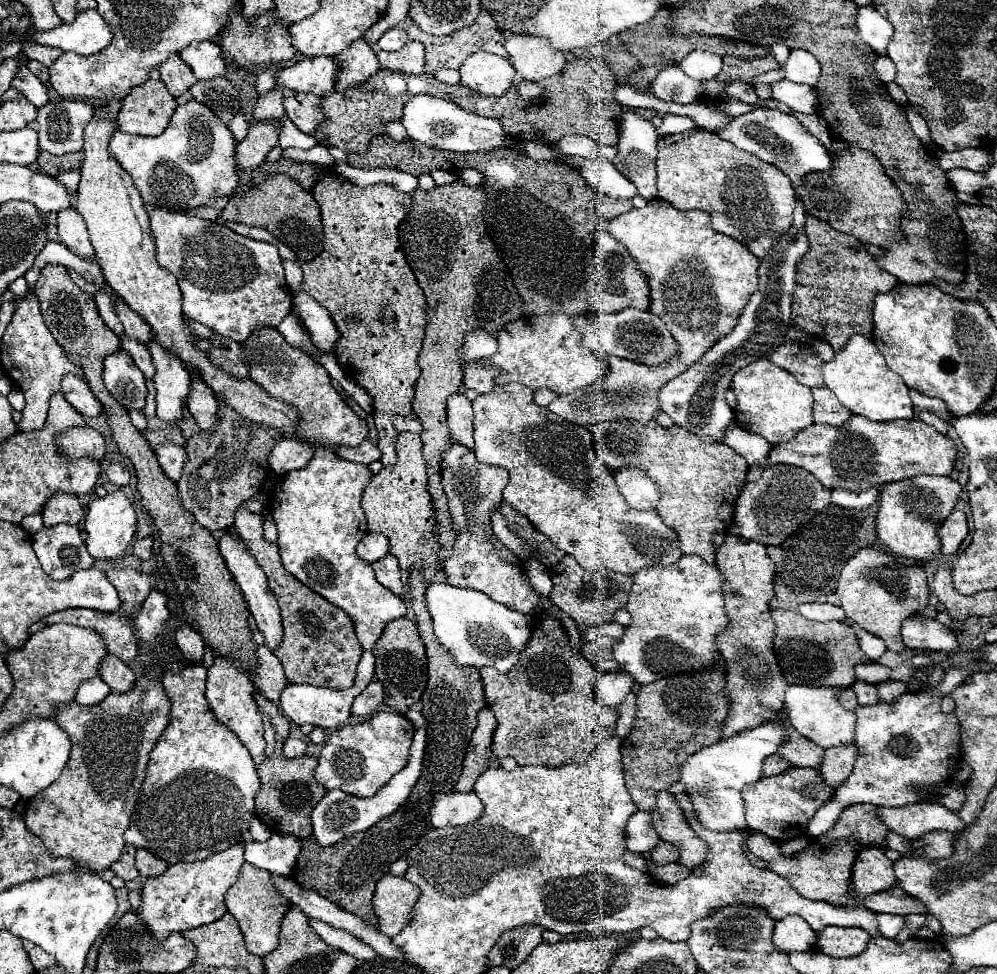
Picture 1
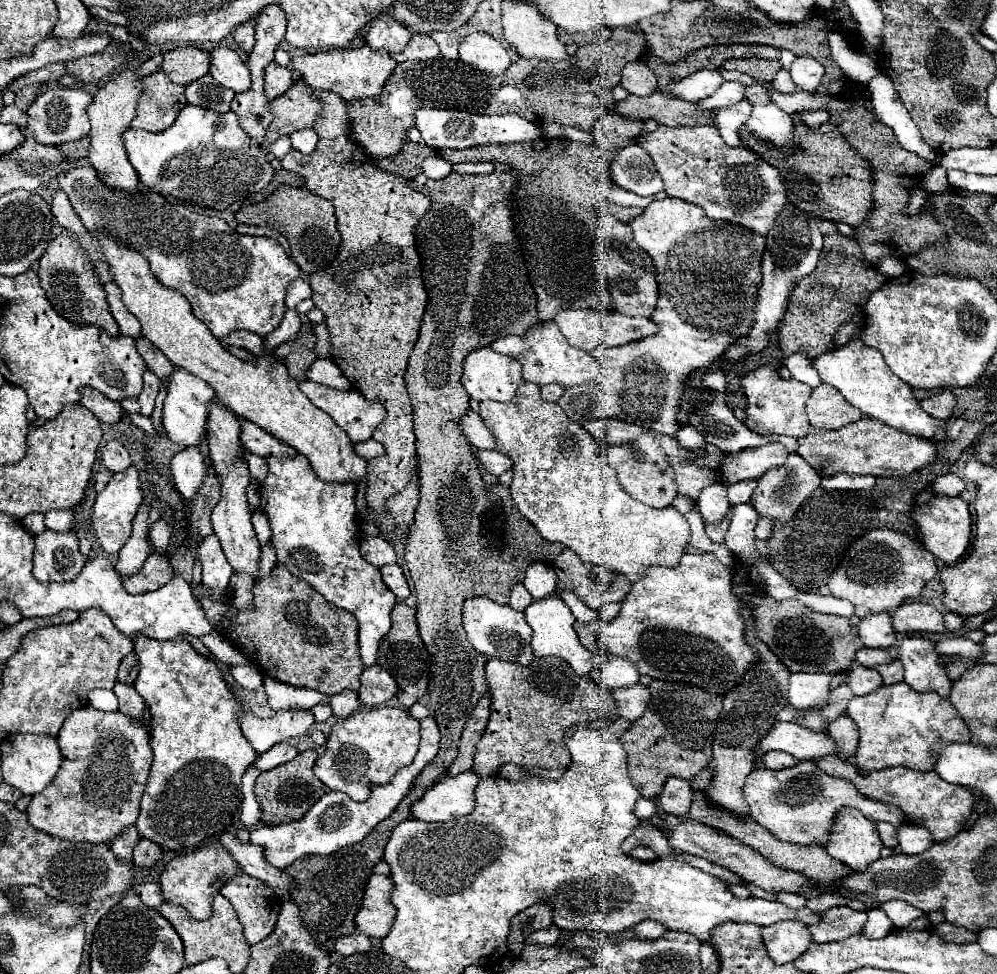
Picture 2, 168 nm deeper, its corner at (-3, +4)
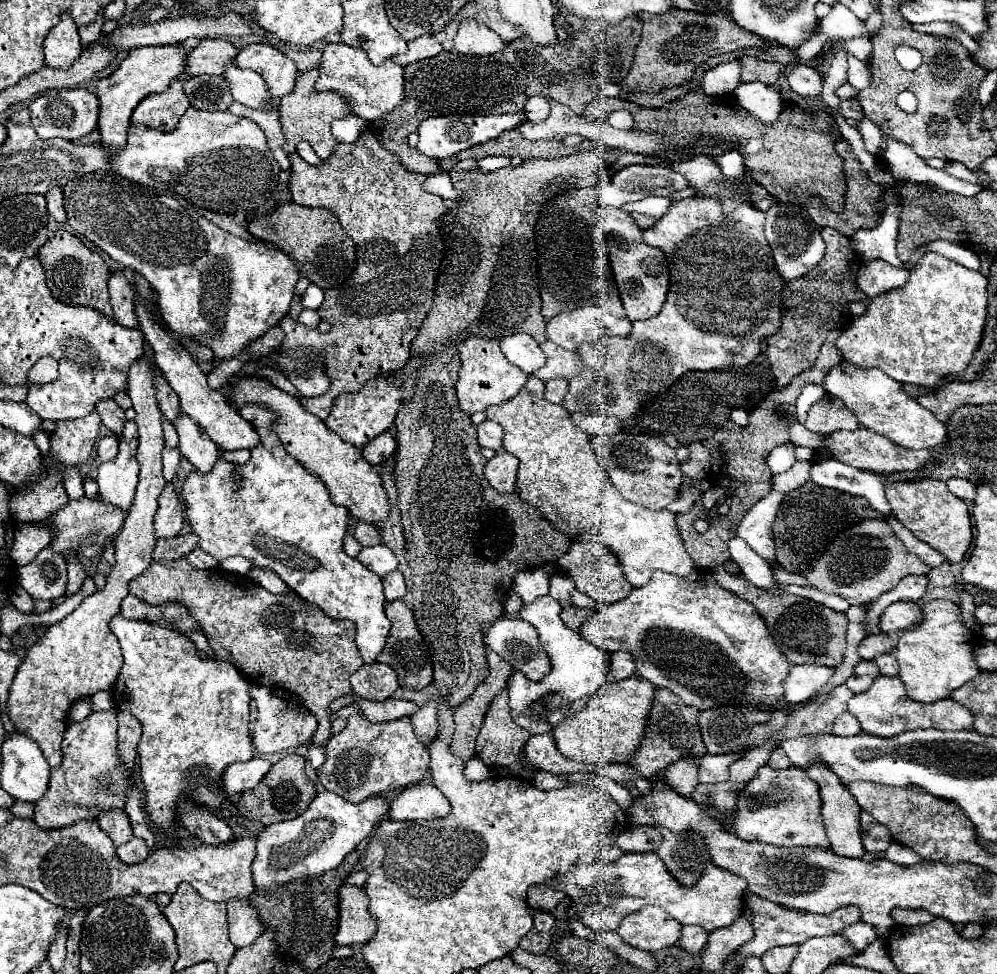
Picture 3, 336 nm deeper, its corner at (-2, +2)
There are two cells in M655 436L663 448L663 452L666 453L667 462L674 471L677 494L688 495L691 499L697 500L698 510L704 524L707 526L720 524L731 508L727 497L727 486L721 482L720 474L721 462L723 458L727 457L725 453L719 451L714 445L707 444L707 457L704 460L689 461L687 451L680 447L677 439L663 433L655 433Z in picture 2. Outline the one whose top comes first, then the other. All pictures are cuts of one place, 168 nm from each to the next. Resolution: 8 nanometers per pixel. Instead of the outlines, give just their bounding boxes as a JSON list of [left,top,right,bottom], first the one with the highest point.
[[655,433,727,500],[697,481,731,526]]

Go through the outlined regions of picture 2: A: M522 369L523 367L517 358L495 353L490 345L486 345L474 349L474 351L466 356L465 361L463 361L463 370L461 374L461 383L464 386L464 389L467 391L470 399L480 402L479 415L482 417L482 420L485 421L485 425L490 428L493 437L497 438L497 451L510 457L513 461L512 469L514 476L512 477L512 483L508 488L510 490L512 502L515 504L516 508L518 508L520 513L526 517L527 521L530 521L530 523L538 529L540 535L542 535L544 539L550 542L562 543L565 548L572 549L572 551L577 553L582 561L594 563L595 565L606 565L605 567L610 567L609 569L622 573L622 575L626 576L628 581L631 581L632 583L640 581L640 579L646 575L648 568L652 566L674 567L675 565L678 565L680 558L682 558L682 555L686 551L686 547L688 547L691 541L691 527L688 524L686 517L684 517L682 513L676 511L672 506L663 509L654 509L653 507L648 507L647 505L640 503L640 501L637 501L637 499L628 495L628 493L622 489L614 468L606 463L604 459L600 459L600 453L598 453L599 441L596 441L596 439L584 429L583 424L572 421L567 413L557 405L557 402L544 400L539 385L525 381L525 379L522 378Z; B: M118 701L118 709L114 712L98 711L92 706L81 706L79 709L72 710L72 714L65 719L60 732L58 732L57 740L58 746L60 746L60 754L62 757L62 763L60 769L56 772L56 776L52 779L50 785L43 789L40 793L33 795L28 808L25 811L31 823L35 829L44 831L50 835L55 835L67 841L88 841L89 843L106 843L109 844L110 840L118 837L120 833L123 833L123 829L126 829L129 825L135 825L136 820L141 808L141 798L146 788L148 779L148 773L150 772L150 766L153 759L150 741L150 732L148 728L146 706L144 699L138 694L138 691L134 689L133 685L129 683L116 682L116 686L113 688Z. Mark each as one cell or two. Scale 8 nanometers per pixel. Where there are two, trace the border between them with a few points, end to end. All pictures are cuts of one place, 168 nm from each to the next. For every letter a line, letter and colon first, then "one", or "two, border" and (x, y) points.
A: two, border (525, 381), (507, 402), (493, 399), (484, 399), (480, 402)
B: two, border (116, 710), (119, 710), (135, 721), (145, 720)

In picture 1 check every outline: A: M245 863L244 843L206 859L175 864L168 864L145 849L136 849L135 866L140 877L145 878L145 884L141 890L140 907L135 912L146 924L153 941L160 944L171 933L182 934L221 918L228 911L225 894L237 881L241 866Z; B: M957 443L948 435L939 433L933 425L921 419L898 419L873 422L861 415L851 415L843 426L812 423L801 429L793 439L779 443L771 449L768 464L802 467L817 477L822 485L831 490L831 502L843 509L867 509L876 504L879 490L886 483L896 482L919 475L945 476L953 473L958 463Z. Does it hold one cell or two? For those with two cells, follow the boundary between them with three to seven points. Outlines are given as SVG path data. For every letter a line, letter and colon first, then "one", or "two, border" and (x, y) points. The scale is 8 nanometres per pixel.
A: two, border (168, 864), (161, 874), (148, 877), (145, 880)
B: two, border (831, 490), (834, 488), (844, 488), (858, 492), (872, 487), (878, 490)

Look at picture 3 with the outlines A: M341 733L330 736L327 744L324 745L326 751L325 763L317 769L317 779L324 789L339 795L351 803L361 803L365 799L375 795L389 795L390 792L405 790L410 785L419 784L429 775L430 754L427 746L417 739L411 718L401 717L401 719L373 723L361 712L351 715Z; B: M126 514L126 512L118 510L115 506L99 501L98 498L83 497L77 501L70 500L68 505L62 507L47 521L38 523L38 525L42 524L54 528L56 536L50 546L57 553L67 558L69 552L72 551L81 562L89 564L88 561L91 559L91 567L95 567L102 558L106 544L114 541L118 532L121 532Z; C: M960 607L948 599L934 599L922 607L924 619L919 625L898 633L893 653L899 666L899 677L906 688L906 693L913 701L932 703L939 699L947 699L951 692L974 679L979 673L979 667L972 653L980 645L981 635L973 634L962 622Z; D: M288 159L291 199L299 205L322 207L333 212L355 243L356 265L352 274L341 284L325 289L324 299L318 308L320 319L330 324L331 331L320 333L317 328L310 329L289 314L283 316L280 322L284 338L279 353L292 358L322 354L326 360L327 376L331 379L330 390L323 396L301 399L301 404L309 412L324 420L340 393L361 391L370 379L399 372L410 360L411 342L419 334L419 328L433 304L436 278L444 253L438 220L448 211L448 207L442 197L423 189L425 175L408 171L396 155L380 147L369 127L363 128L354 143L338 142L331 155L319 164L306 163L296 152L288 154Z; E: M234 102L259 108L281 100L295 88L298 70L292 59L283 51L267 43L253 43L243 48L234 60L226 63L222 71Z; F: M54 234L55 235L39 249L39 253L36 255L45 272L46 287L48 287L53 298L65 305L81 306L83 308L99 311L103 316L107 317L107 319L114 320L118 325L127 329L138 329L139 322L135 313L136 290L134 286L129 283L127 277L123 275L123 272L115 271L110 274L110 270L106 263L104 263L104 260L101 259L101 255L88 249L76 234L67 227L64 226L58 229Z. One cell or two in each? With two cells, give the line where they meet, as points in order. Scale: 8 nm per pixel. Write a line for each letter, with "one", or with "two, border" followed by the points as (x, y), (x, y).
A: one
B: one
C: one
D: one
E: two, border (234, 60), (238, 66), (252, 69), (260, 76), (264, 81), (268, 95), (273, 101)
F: two, border (110, 274), (107, 280), (107, 290), (114, 319)

